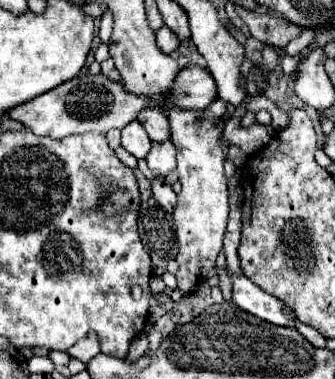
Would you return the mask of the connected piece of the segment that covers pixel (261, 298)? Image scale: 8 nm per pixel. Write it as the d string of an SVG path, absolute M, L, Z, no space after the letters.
M227 266L227 274L233 284L233 304L237 304L239 308L245 308L245 312L265 322L271 322L275 326L295 328L295 322L283 312L283 304L275 296L263 292L259 286L255 286L245 276L233 274L229 266Z

